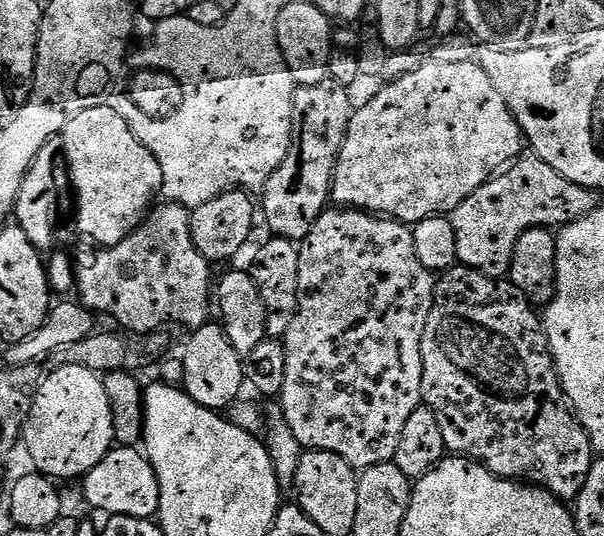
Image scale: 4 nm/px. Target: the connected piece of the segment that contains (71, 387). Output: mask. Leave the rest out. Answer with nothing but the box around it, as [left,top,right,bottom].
[22,367,114,481]

